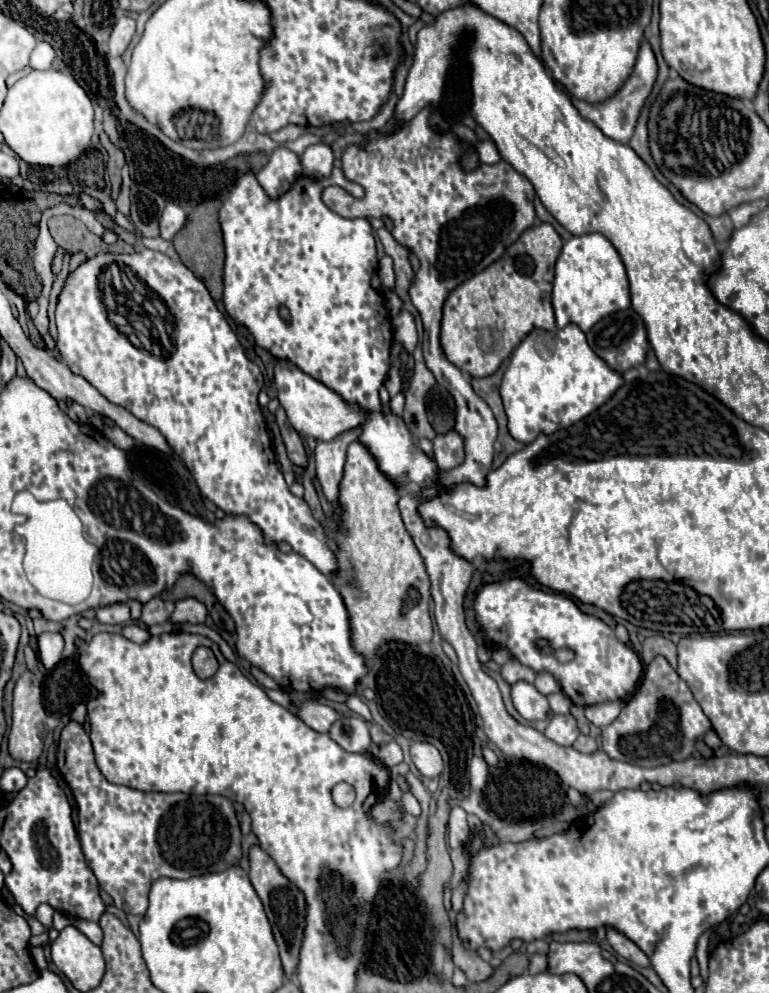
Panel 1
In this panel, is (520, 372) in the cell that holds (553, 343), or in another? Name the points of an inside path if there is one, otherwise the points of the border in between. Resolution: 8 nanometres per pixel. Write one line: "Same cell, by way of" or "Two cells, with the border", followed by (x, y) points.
Same cell, by way of (530, 348), (531, 375)

